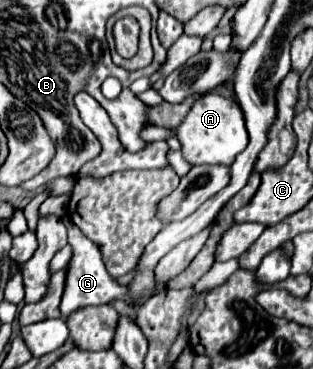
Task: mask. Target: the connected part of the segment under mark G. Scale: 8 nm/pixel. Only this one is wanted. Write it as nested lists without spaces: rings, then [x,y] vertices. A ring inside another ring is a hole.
[[[68,216],[62,218],[62,222],[66,224],[68,228],[68,244],[72,246],[72,260],[66,268],[66,286],[64,286],[64,294],[62,294],[62,304],[60,304],[60,310],[62,310],[62,318],[66,318],[70,312],[82,308],[82,306],[90,306],[90,304],[108,304],[116,298],[120,300],[126,300],[126,286],[120,286],[116,280],[110,278],[110,274],[106,272],[104,268],[104,262],[102,262],[102,254],[100,254],[100,248],[88,240],[70,220]]]

